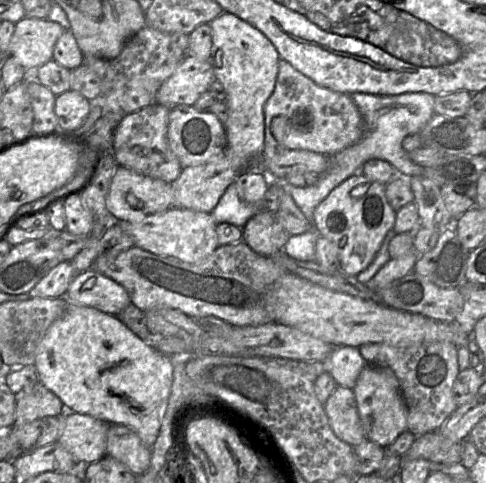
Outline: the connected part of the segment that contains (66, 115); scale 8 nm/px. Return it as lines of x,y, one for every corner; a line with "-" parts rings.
68,90
56,96
54,112
58,129
75,130
87,118
92,102
79,92

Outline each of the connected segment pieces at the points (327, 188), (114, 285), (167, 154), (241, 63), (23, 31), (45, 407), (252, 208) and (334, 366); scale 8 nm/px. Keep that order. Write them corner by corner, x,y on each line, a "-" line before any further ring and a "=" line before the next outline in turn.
355,92
350,94
358,107
363,120
364,134
354,145
329,156
327,171
319,176
316,184
307,187
296,187
284,183
284,189
290,194
303,215
311,221
315,208
327,195
348,177
358,173
361,166
371,159
381,159
391,164
397,176
423,176
426,167
415,164
402,147
403,139
418,134
432,118
435,96
429,93
403,93
399,95
373,95
=
94,268
77,272
65,294
67,302
117,316
131,301
123,286
=
153,103
124,116
114,131
112,154
116,163
139,174
171,183
178,178
182,166
170,149
167,139
170,107
=
222,12
209,24
212,30
212,50
209,61
215,79
223,85
226,93
228,118
223,124
227,139
225,155
237,171
255,170
264,145
264,105
273,92
281,58
263,33
234,14
=
24,17
15,23
9,56
32,73
53,59
55,44
64,31
59,23
47,18
=
38,381
15,394
13,425
24,425
46,416
60,416
65,411
65,406
59,397
=
233,182
226,188
210,213
217,224
226,222
242,229
246,222
258,211
270,207
272,207
272,203
267,203
265,196
264,200
257,204
249,204
240,199
=
335,346
322,363
337,385
349,389
354,388
360,372
367,364
359,349
351,346

